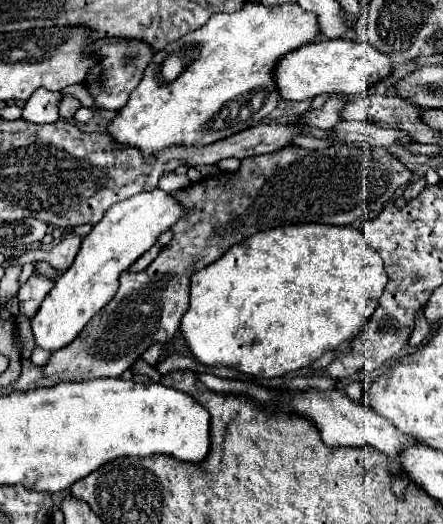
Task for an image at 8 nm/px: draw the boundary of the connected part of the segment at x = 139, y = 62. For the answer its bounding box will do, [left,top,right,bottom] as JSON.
[84,41,154,111]

